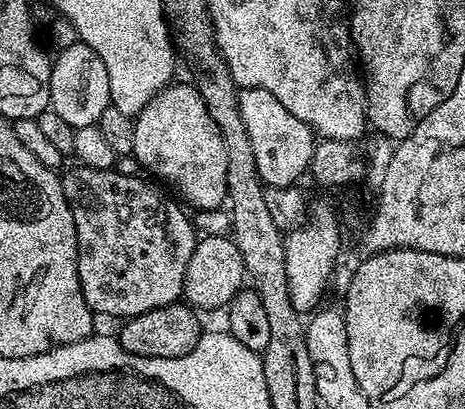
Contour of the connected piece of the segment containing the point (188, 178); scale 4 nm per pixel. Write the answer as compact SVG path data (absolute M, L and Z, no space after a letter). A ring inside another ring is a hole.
M171 83L167 85L156 96L150 98L150 102L134 117L134 152L132 157L133 160L138 160L148 172L155 173L159 177L157 180L163 186L171 185L179 193L177 196L191 210L221 209L228 201L226 196L228 150L224 148L220 127L216 127L212 115L208 115L208 107L204 107L204 99L200 99L200 91L196 91L193 84L185 84Z

